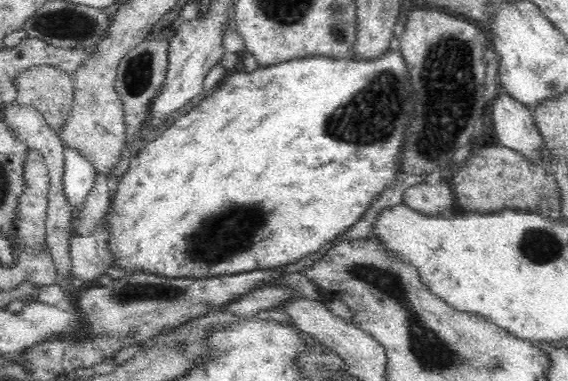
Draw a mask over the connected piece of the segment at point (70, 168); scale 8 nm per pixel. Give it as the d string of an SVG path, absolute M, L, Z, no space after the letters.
M64 144L65 169L63 172L64 194L71 208L80 207L94 186L97 170L75 148Z

